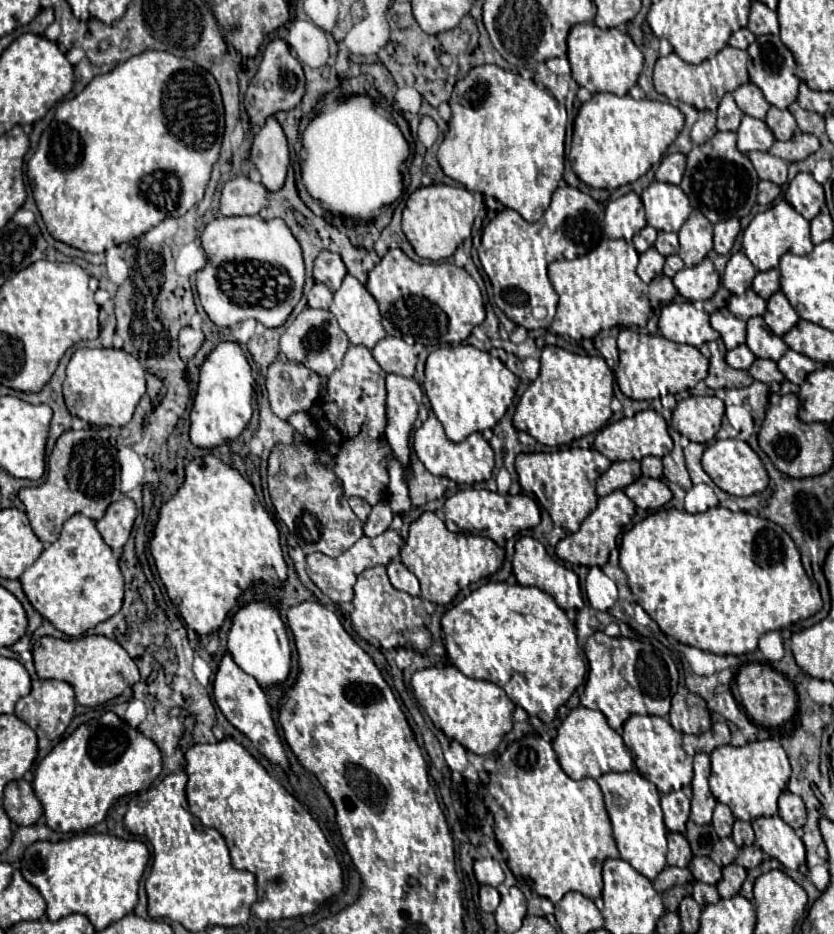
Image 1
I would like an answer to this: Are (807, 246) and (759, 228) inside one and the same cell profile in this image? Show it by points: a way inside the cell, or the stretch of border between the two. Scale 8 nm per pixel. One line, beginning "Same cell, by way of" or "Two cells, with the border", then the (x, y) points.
Same cell, by way of (803, 243), (765, 236)

